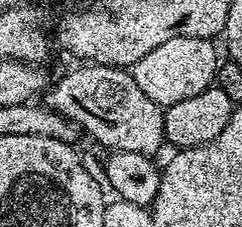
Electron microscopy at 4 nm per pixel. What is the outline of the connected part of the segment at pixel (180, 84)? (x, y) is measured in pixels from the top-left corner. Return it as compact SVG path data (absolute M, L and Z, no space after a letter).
M175 36L170 42L162 42L162 46L154 46L146 58L133 64L130 71L134 82L138 82L142 94L150 98L150 102L167 109L174 102L182 102L185 98L194 98L194 94L202 94L202 90L213 87L218 71L216 48L212 40L202 38L186 38Z

